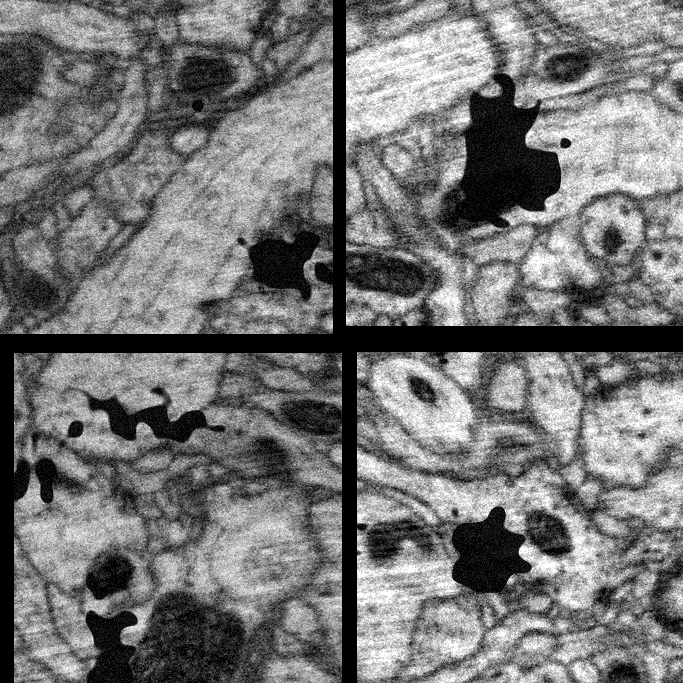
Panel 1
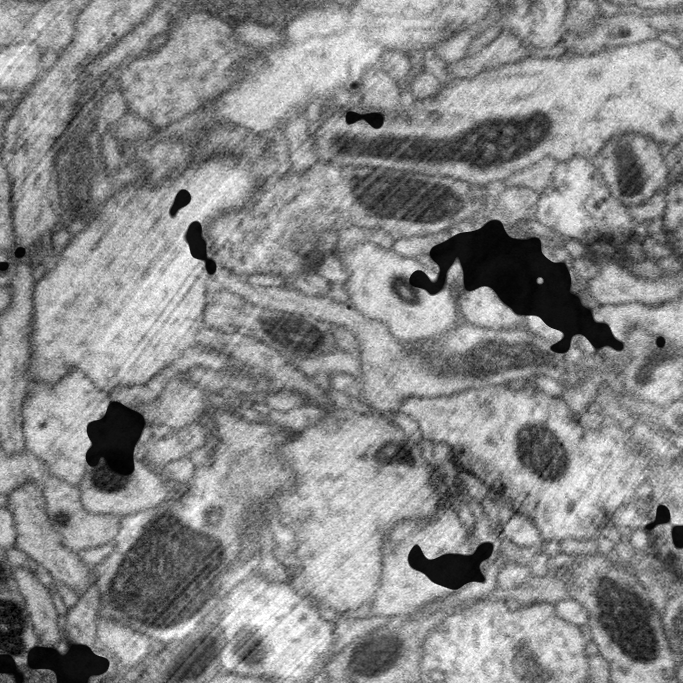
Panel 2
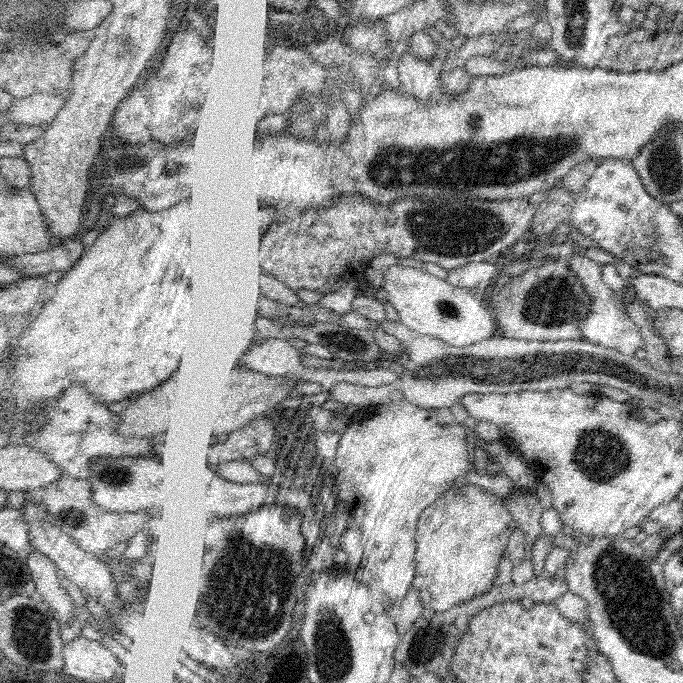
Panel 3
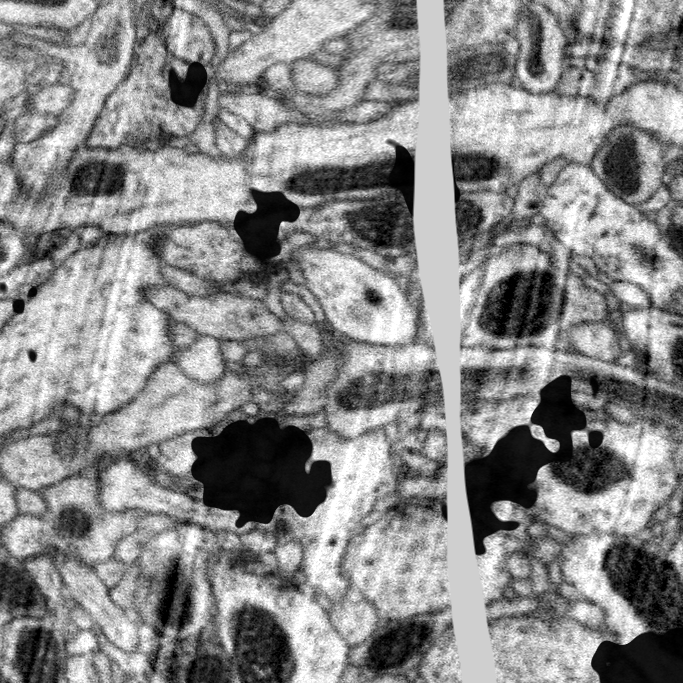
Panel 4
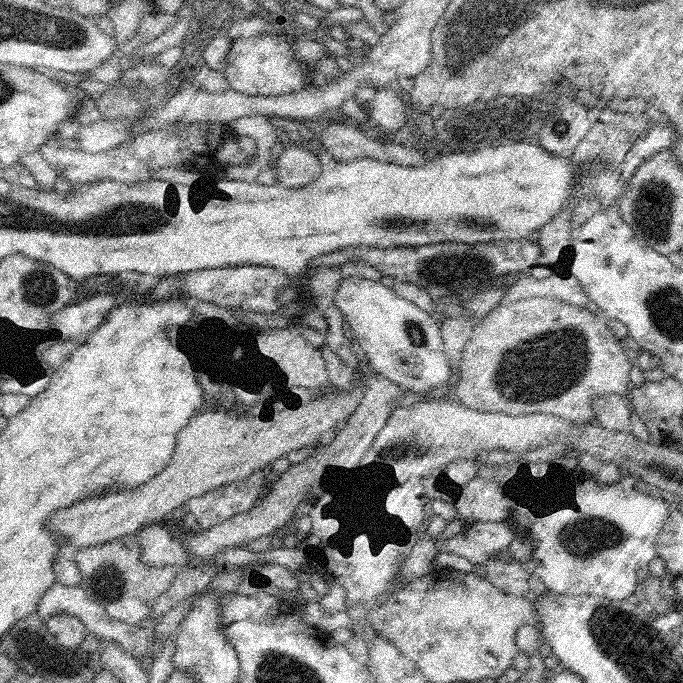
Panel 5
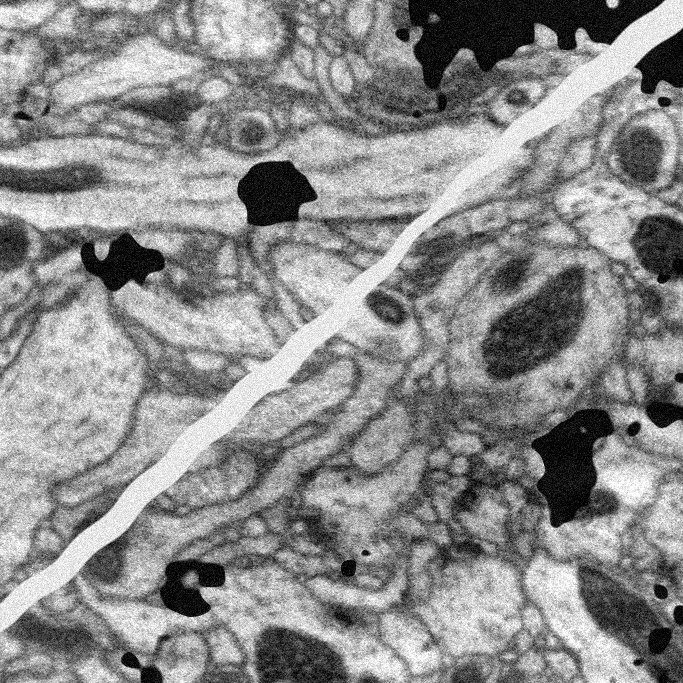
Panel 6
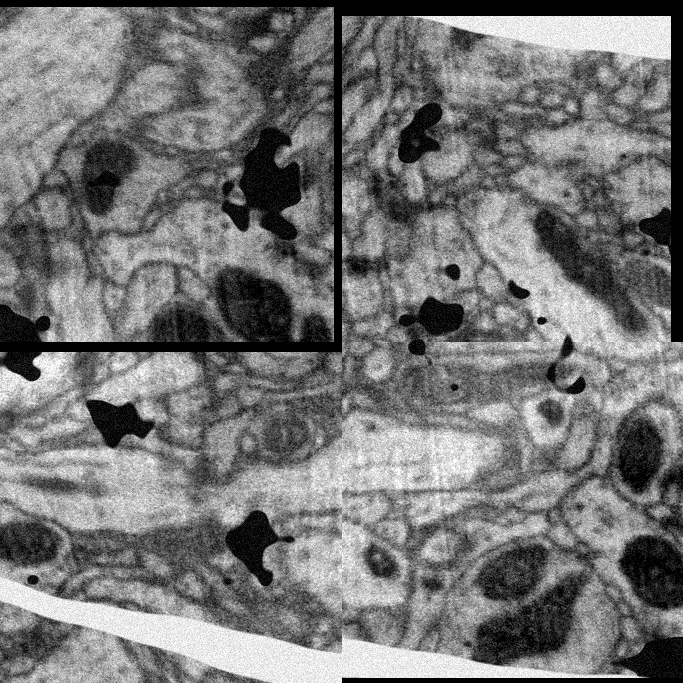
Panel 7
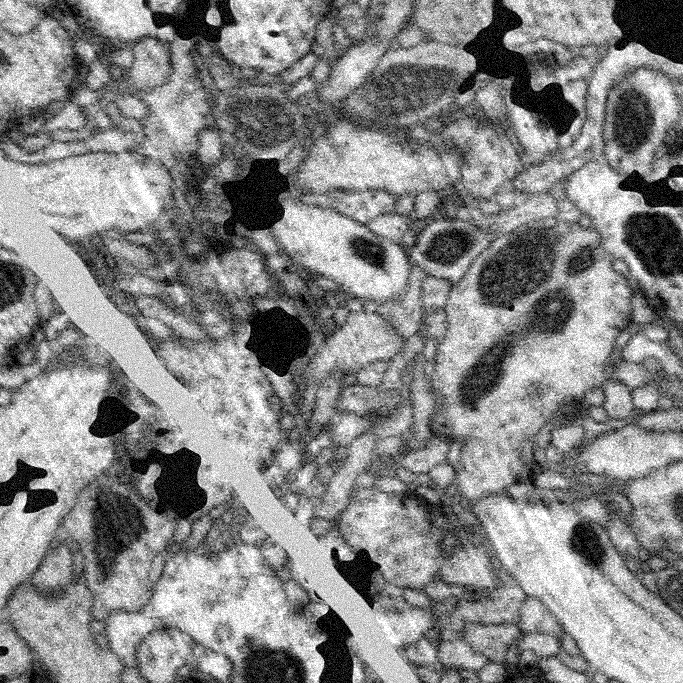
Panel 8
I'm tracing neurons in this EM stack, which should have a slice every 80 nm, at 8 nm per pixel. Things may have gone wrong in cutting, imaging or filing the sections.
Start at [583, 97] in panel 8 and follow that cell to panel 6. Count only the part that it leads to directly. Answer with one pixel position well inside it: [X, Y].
[581, 154]

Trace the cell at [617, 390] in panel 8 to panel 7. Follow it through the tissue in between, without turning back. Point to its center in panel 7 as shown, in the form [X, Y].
[590, 148]

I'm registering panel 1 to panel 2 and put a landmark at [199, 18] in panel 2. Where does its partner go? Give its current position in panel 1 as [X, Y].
[152, 125]

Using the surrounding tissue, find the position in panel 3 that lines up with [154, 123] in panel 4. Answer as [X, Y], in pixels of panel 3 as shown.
[184, 100]

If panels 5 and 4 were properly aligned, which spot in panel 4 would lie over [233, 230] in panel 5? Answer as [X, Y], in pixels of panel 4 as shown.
[174, 192]

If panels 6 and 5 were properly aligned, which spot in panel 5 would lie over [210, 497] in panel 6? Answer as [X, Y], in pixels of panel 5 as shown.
[222, 509]

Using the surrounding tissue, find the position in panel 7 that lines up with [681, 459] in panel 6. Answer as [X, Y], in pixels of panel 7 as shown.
[662, 136]

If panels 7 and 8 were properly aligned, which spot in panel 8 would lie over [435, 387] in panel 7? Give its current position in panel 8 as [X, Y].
[422, 86]

